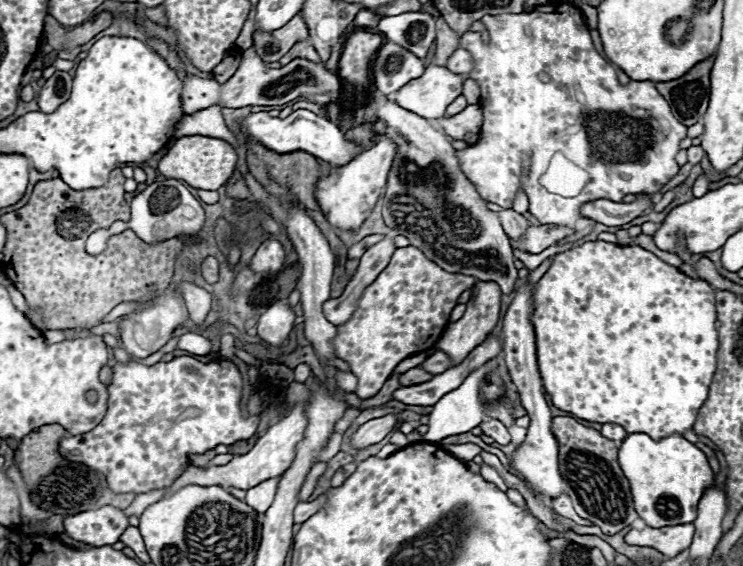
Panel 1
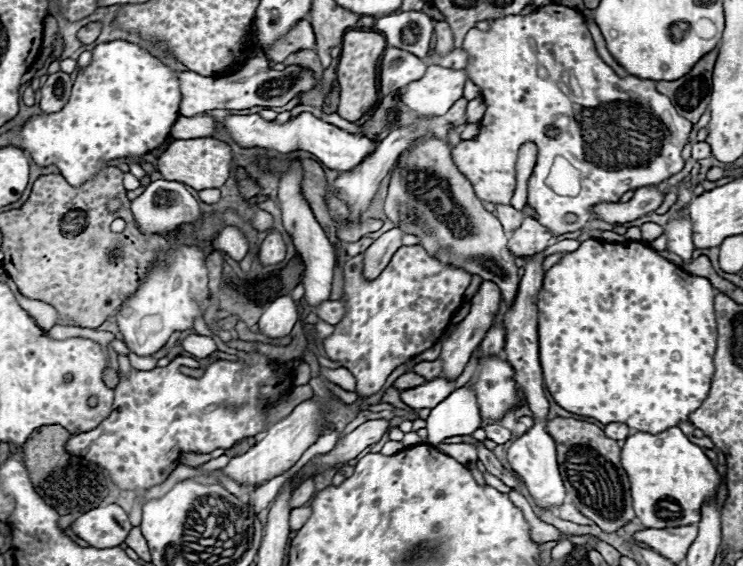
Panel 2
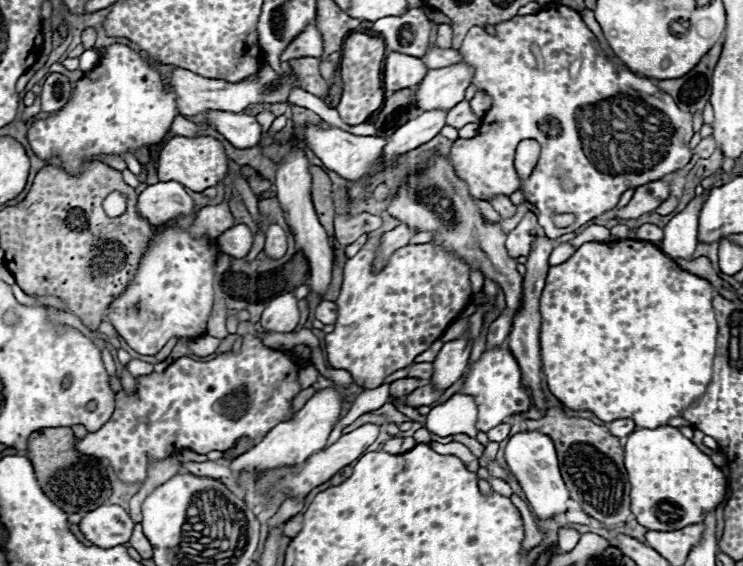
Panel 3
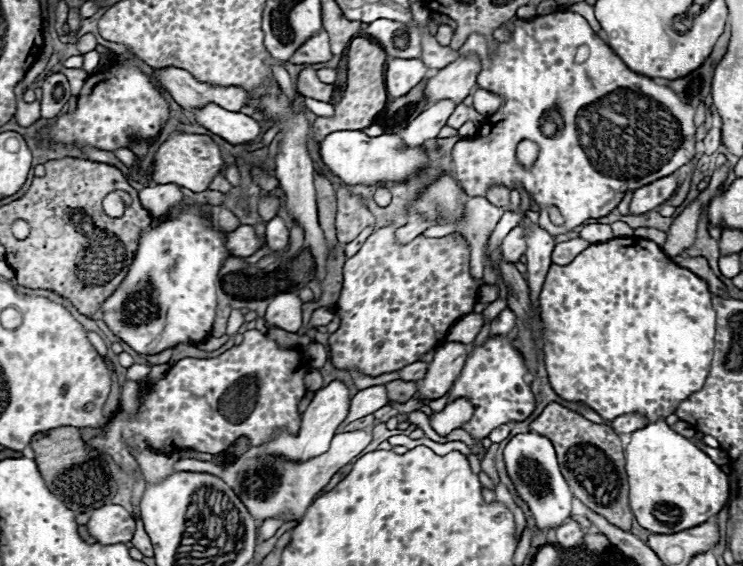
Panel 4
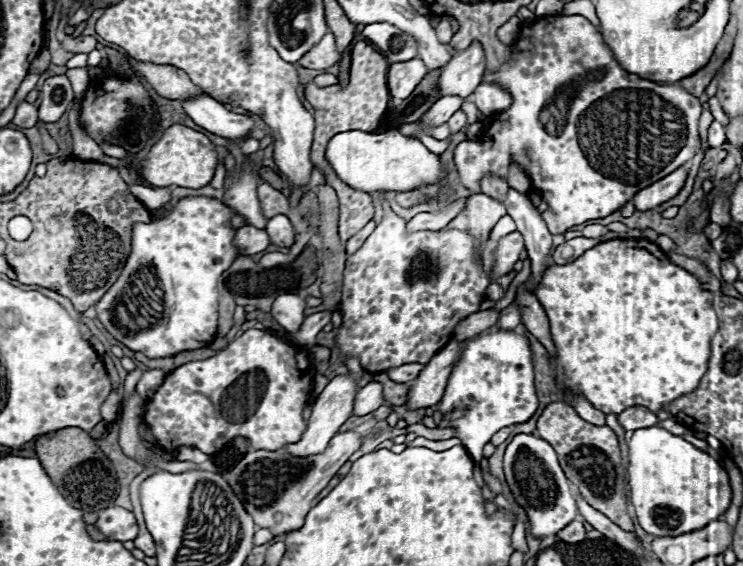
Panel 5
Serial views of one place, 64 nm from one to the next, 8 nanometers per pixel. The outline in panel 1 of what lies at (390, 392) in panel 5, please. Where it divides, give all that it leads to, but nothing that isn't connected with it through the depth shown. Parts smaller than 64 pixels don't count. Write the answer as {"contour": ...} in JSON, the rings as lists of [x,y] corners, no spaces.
{"contour":[[[412,368],[412,370],[408,370],[408,372],[404,372],[404,374],[400,376],[400,386],[422,384],[422,382],[426,382],[426,380],[430,380],[430,378],[432,378],[432,374],[424,372],[422,368]]]}

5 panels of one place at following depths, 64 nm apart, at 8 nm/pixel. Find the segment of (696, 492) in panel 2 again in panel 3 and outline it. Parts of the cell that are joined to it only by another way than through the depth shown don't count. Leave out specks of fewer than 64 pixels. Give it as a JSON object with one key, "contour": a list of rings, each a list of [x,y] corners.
{"contour":[[[674,426],[634,430],[624,446],[624,464],[632,484],[632,514],[648,530],[670,532],[700,524],[706,512],[714,512],[726,494],[722,470]]]}

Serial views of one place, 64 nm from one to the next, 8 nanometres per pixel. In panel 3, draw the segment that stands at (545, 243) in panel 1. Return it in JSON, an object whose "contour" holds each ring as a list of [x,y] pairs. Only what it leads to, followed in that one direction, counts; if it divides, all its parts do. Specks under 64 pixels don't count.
{"contour":[[[528,212],[520,224],[508,234],[506,238],[506,250],[512,258],[520,258],[520,256],[528,256],[530,248],[532,248],[532,242],[536,236],[542,236],[544,230],[540,228],[538,220],[536,220],[536,214]]]}

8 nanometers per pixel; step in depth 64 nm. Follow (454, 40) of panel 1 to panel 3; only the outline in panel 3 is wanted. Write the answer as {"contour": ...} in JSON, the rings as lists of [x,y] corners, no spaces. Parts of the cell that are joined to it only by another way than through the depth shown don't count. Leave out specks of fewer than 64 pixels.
{"contour":[[[440,24],[438,26],[438,38],[436,38],[436,46],[440,48],[450,48],[452,44],[452,28],[448,24]]]}

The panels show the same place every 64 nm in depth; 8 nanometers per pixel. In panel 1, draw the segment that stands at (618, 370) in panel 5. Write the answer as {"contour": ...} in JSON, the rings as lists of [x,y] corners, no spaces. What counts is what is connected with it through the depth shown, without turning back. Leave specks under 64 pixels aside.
{"contour":[[[602,240],[584,242],[568,252],[556,254],[550,270],[540,278],[534,290],[534,332],[536,332],[536,354],[538,368],[544,380],[544,390],[550,394],[552,404],[560,410],[566,410],[582,420],[592,420],[600,424],[622,424],[628,434],[644,432],[652,438],[662,438],[672,432],[684,434],[694,426],[698,408],[708,398],[708,388],[712,384],[712,376],[716,370],[716,350],[718,350],[718,330],[716,330],[716,306],[714,306],[716,290],[706,280],[694,280],[680,272],[676,266],[666,264],[656,254],[640,248],[640,246],[618,246]]]}

